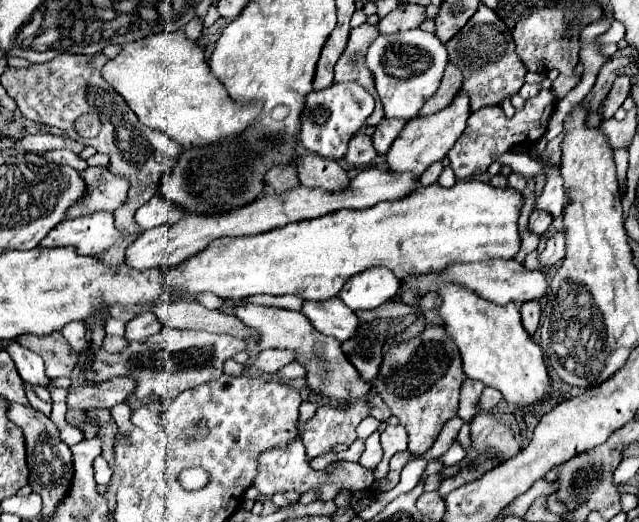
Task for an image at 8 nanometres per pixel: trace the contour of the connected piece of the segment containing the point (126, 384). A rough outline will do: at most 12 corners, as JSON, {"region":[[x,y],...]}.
{"region":[[111,378],[67,394],[69,410],[113,408],[135,378]]}

